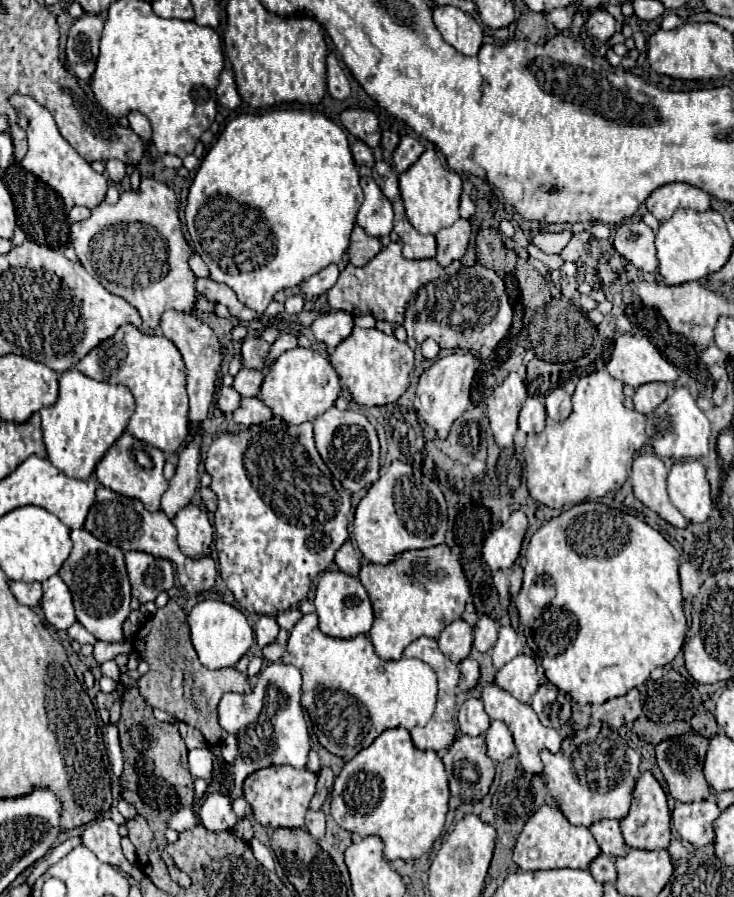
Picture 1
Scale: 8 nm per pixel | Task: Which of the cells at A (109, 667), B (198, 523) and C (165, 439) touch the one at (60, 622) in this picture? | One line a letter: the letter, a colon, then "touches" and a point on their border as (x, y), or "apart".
A: apart
B: apart
C: apart

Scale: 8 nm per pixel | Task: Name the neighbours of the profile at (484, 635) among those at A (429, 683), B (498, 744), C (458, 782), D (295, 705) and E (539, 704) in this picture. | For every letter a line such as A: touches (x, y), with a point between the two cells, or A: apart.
A: apart
B: apart
C: apart
D: apart
E: apart

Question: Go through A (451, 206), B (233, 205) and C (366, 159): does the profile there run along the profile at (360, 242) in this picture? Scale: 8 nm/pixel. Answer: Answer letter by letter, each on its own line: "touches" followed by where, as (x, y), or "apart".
A: apart
B: touches (349, 238)
C: apart

